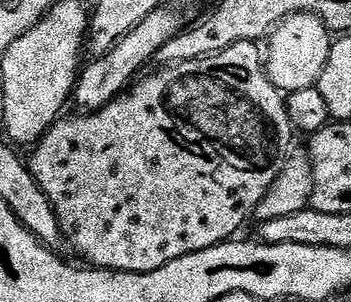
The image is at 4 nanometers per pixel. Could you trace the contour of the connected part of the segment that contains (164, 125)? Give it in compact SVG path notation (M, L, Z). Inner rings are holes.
M244 41L235 43L218 53L212 53L210 57L200 57L191 59L187 63L158 68L156 70L158 73L153 73L150 77L142 76L132 88L116 97L97 113L82 112L77 115L81 117L62 116L41 136L40 141L32 146L33 158L28 158L27 164L39 187L43 187L59 219L61 236L67 245L69 241L70 247L79 256L89 260L86 262L92 268L114 269L124 273L155 271L171 263L171 259L179 259L188 253L203 251L207 247L222 245L223 242L236 238L240 234L237 232L244 227L245 220L256 214L263 195L267 195L271 183L275 183L275 179L283 171L285 160L289 158L294 148L293 137L295 138L295 130L289 122L289 112L285 106L285 97L265 74L263 53L257 48L254 42Z

